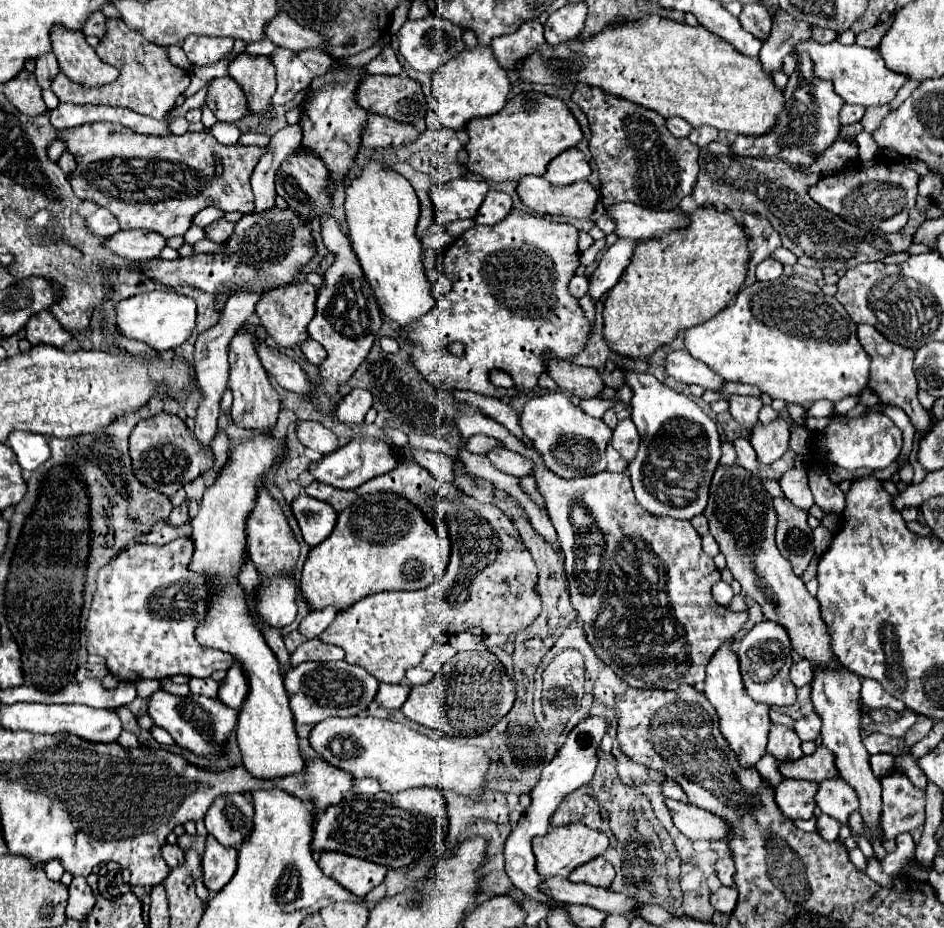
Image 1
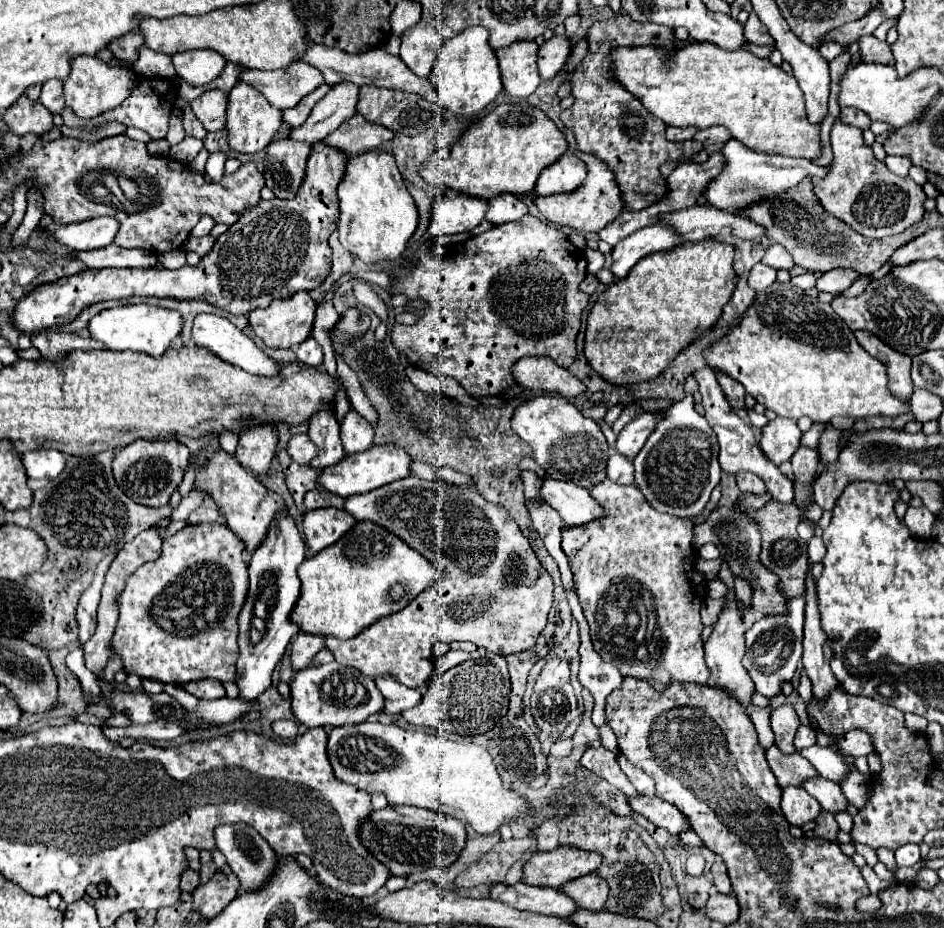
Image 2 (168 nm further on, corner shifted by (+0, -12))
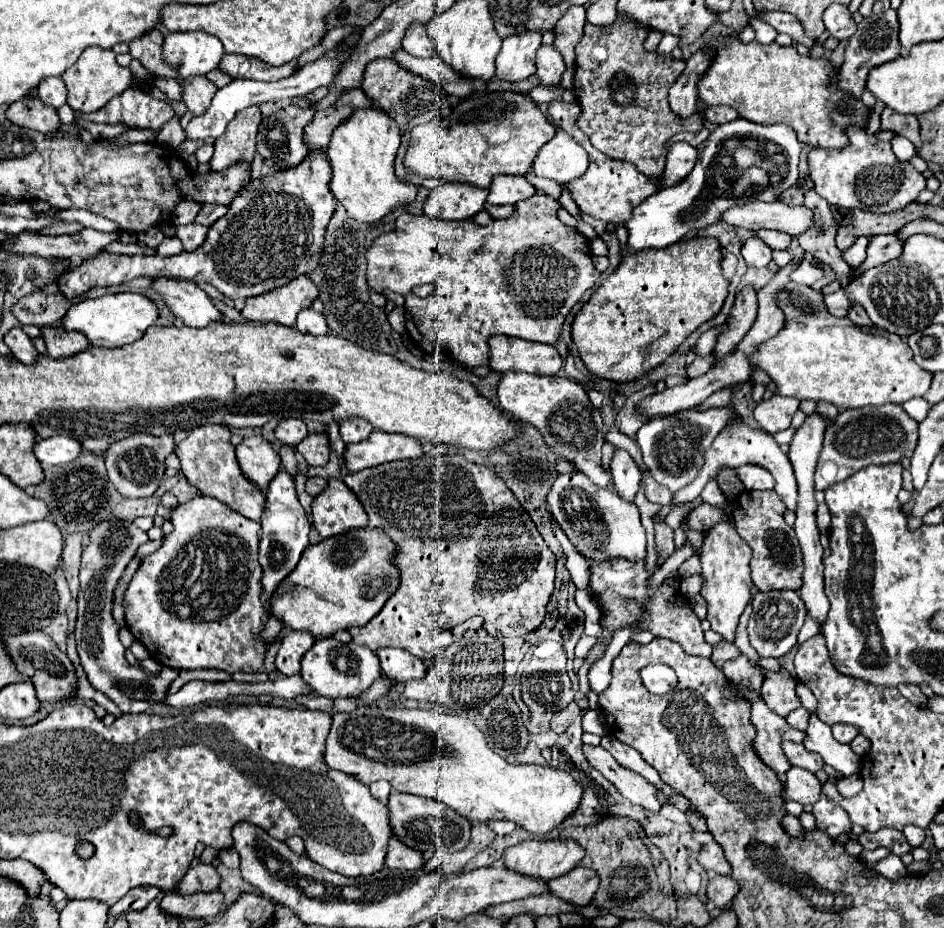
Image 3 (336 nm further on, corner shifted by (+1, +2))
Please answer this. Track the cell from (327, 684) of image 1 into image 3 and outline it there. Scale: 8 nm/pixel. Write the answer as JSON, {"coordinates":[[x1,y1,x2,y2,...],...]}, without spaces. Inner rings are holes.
{"coordinates":[[325,638,317,640,309,652,301,658,301,678,309,688,313,690,315,696,337,700,337,698,357,698,377,676,381,676,379,660,377,654,365,646,357,646,353,642,345,644,335,638]]}

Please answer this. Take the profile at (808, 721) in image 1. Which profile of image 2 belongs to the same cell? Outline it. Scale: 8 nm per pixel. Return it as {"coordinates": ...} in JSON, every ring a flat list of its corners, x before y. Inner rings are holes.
{"coordinates":[[800,724,798,732,796,732,796,736,794,736,794,746,796,746,796,750,802,750,802,748,812,746,812,744,816,744,816,734,814,734,814,730,812,730,810,726]]}

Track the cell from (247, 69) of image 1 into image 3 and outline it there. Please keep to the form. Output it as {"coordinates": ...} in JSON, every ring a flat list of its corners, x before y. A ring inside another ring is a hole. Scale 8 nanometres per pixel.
{"coordinates":[[259,106,237,112,237,116,229,122,223,136,215,140,215,154,209,162,211,170,215,172,225,170,237,160,251,162,255,154,255,136,259,124,261,124]]}

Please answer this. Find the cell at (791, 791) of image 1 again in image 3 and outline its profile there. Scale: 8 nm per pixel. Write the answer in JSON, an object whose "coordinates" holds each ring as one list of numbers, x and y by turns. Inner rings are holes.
{"coordinates":[[791,768,785,774,785,796,789,800,795,800,803,806,815,804,821,794,821,784,815,774,801,770,801,768]]}

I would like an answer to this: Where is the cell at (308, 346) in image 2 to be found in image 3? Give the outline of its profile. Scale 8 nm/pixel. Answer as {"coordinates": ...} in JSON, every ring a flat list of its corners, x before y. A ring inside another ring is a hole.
{"coordinates":[[307,308,303,310,299,316,297,316,297,322,295,322,295,328,303,334,313,334,313,336,323,336,329,332,327,328,327,322,325,322,325,316]]}

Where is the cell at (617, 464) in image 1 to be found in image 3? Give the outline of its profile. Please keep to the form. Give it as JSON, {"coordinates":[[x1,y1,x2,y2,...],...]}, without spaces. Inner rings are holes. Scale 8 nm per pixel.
{"coordinates":[[617,448,611,460,611,474,613,474,613,482,615,482,615,492,627,500,633,502,637,490,639,490,639,480,641,480,641,472,637,462,633,460,633,456,623,450]]}

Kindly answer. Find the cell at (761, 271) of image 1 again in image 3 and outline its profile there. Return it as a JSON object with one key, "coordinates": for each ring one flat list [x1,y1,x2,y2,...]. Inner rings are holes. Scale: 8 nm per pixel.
{"coordinates":[[757,236,749,238,743,244,741,254,743,254,747,266,753,266,753,268,765,268,771,262,771,248]]}

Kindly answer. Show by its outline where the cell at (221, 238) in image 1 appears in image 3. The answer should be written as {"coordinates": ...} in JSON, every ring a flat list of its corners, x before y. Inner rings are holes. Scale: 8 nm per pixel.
{"coordinates":[[193,222,193,224,185,224,185,226,177,226,175,236,177,236,177,238,181,236,181,242,183,242,185,250,191,252,191,250,199,248,199,246,205,242,205,238,207,238,207,228]]}

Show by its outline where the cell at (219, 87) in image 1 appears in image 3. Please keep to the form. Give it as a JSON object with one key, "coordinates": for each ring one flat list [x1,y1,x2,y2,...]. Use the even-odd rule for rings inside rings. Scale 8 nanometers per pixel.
{"coordinates":[[207,76,187,78,181,82,181,86,183,86,183,102,195,116,201,116,209,108,217,92,217,86]]}

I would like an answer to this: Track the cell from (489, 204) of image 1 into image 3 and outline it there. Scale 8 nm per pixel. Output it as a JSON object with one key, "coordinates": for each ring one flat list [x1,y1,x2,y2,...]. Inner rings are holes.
{"coordinates":[[495,176,489,186,489,204,515,204,535,194,535,186,525,176]]}

